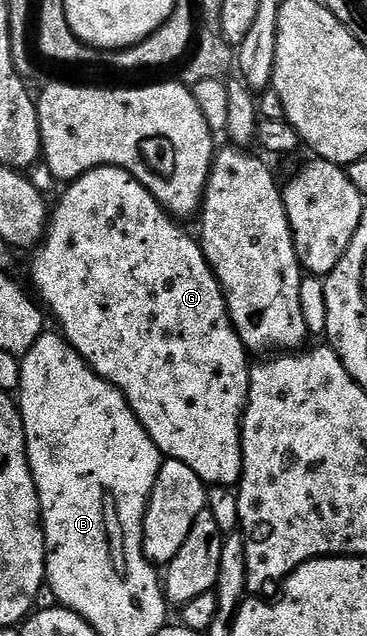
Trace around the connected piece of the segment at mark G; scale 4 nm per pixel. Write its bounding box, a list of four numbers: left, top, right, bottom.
[31,165,251,487]

